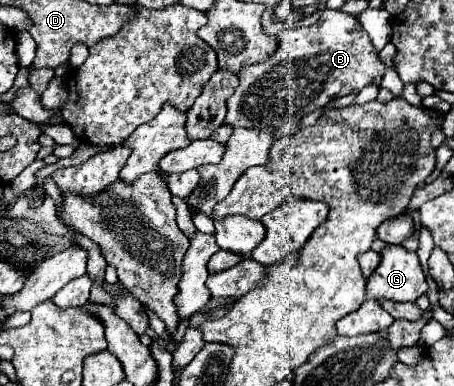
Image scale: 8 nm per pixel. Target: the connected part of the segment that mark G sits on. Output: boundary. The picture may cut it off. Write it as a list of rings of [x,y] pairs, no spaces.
[[[390,246],[382,250],[380,266],[368,278],[366,298],[378,302],[416,302],[426,290],[428,284],[418,256],[402,246]]]

